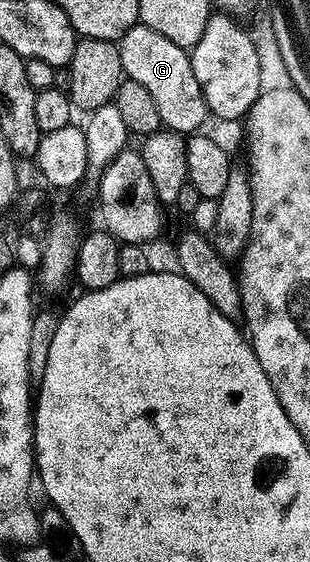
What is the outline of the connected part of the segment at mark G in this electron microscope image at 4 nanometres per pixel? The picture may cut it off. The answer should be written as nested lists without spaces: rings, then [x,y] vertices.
[[[136,23],[129,31],[125,31],[117,44],[124,78],[133,83],[141,83],[141,87],[149,91],[163,125],[170,132],[180,135],[198,134],[209,114],[205,95],[197,83],[197,75],[193,75],[190,52],[177,47],[177,43],[165,39],[165,35],[142,23]]]

